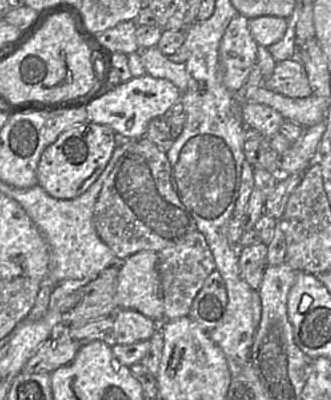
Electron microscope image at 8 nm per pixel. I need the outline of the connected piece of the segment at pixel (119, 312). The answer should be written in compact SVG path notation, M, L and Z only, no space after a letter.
M117 309L114 313L114 323L118 344L149 340L154 332L154 320L131 309Z

